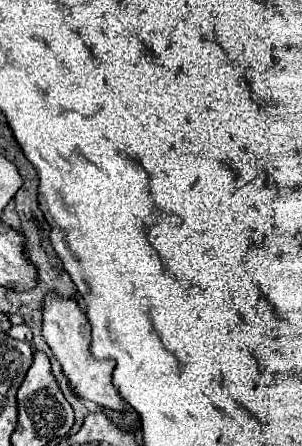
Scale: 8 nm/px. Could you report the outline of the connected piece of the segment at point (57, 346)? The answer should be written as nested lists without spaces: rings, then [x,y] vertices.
[[[51,293],[45,299],[45,307],[43,307],[43,337],[47,341],[47,345],[51,347],[51,351],[55,353],[57,361],[63,365],[65,375],[71,381],[71,387],[77,391],[79,397],[93,401],[105,409],[113,409],[113,411],[125,411],[125,399],[121,397],[121,393],[113,387],[111,383],[111,373],[115,369],[115,361],[113,359],[95,359],[89,351],[91,345],[91,325],[85,317],[85,313],[79,309],[77,301],[65,301],[61,297],[57,297],[55,293]]]

